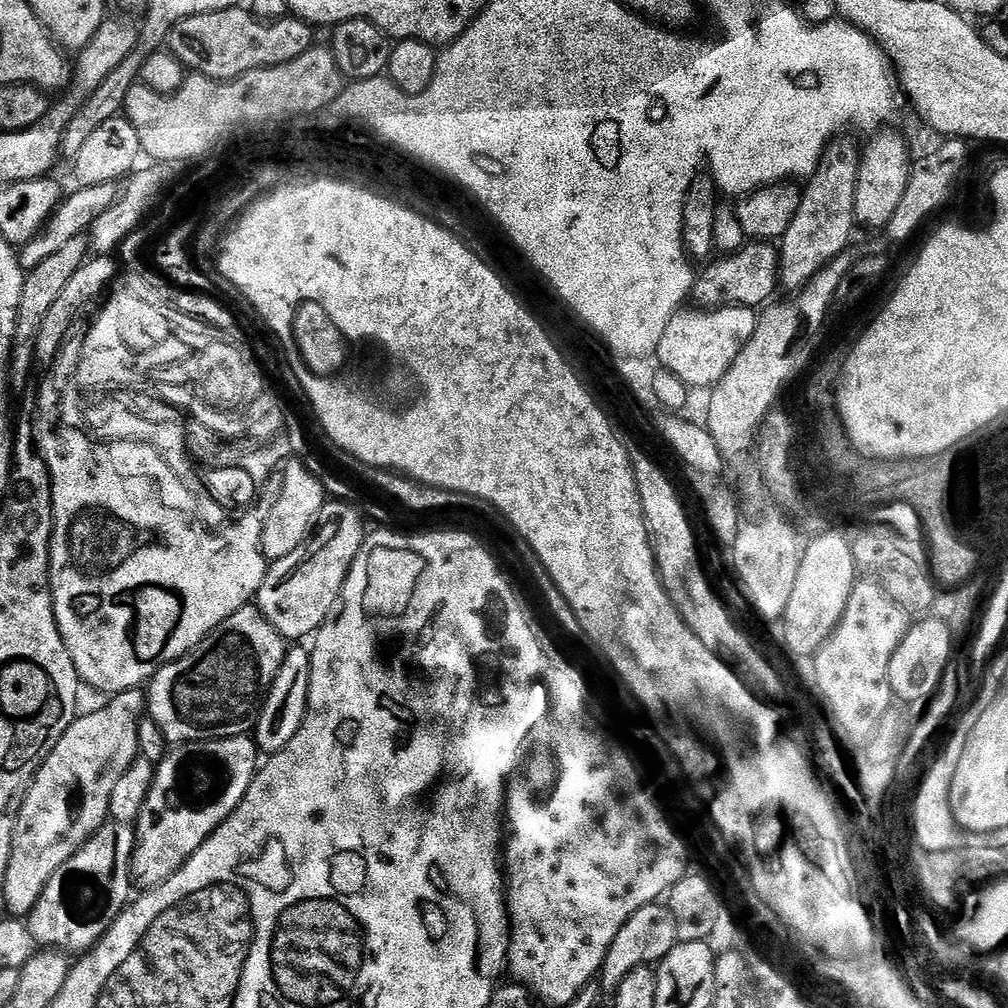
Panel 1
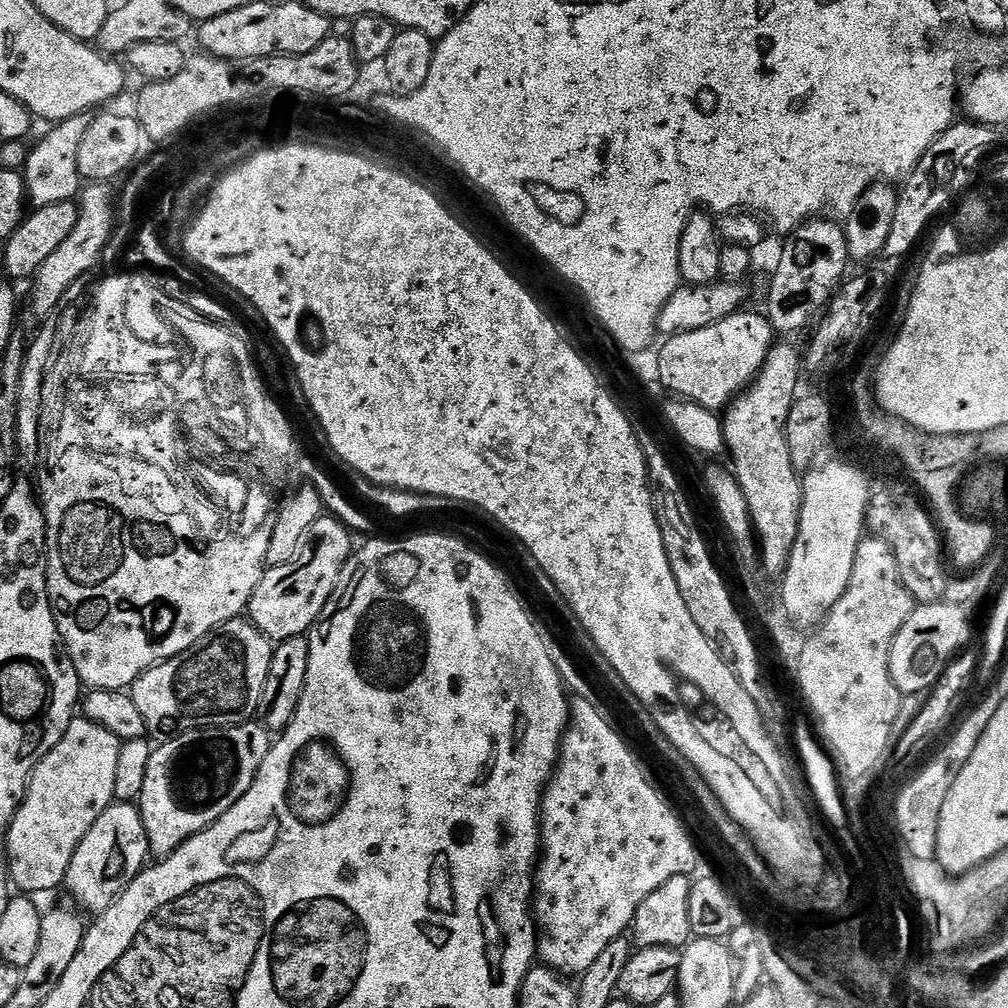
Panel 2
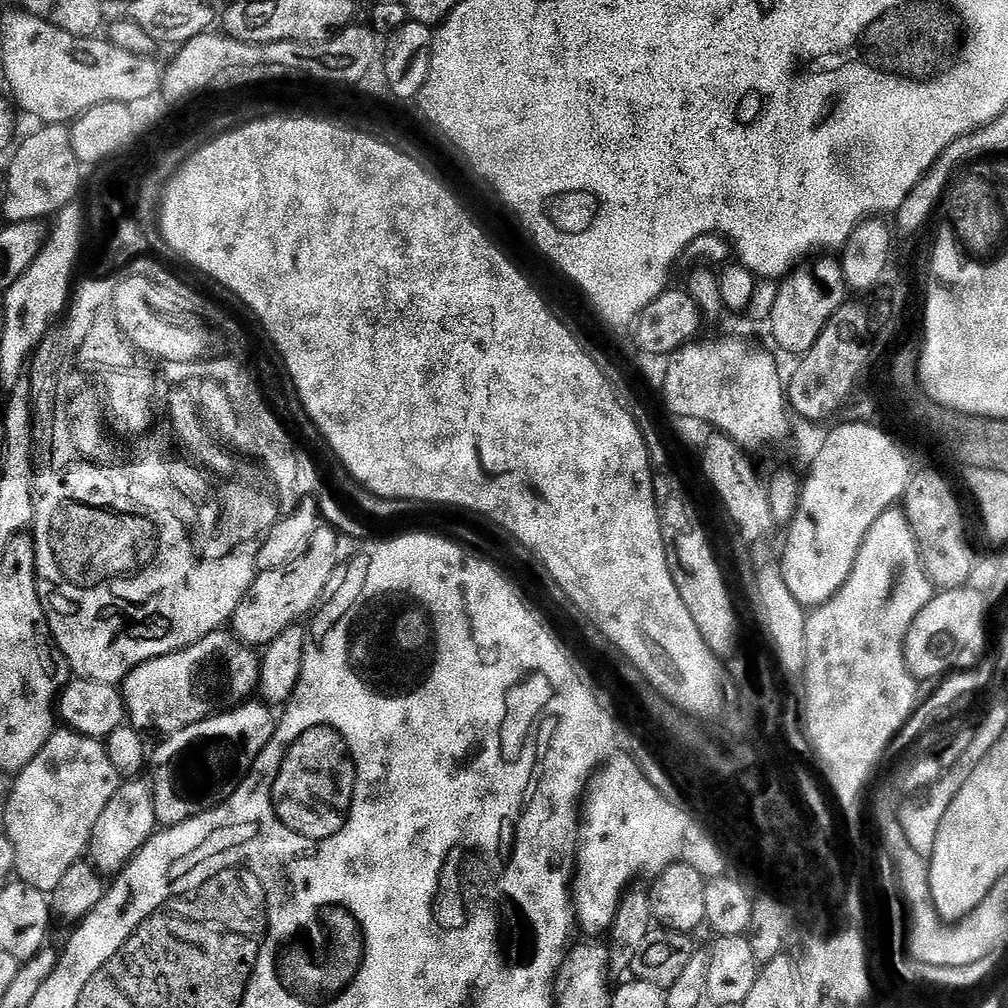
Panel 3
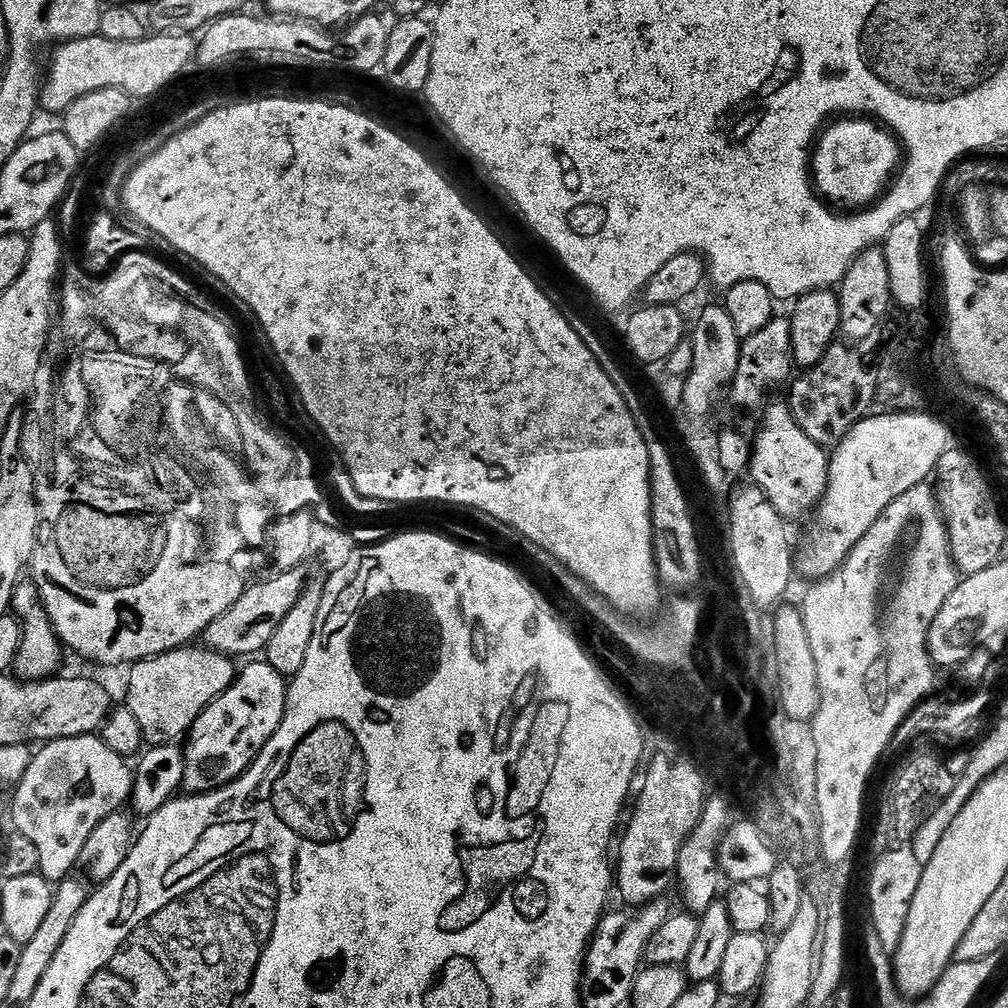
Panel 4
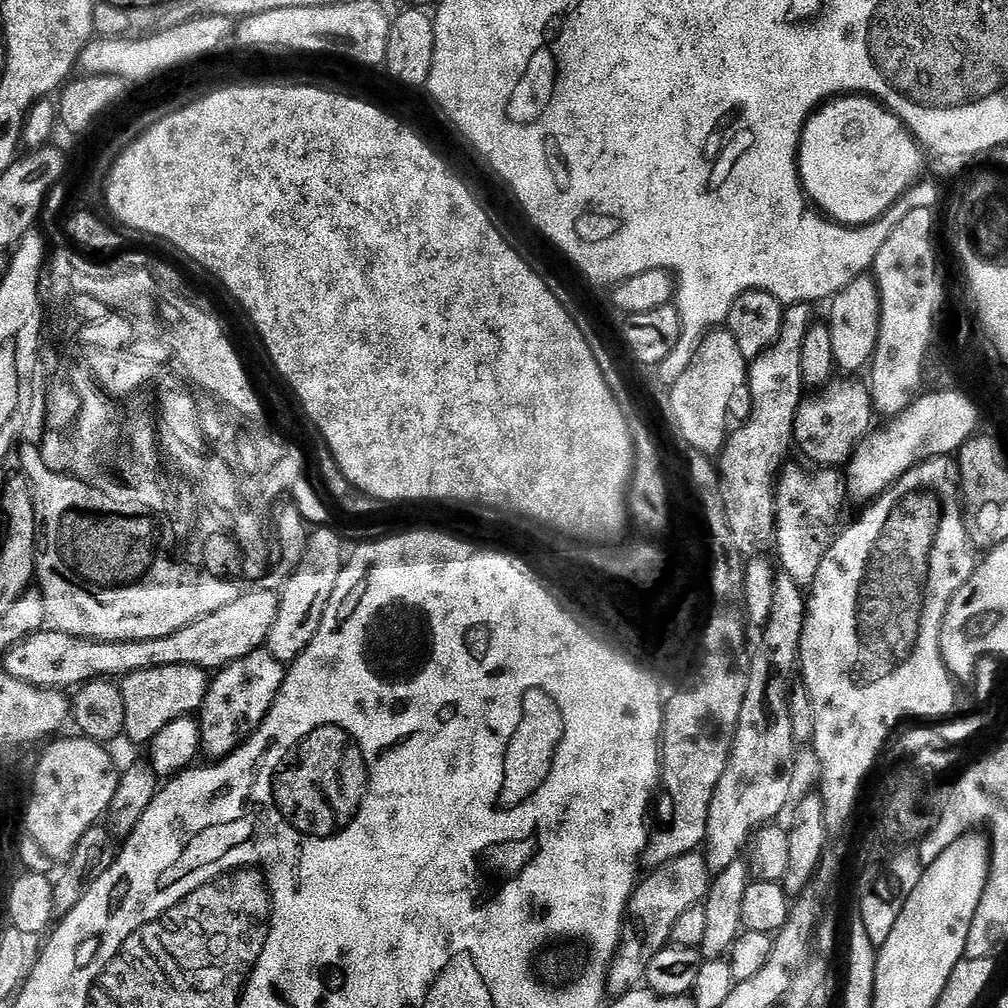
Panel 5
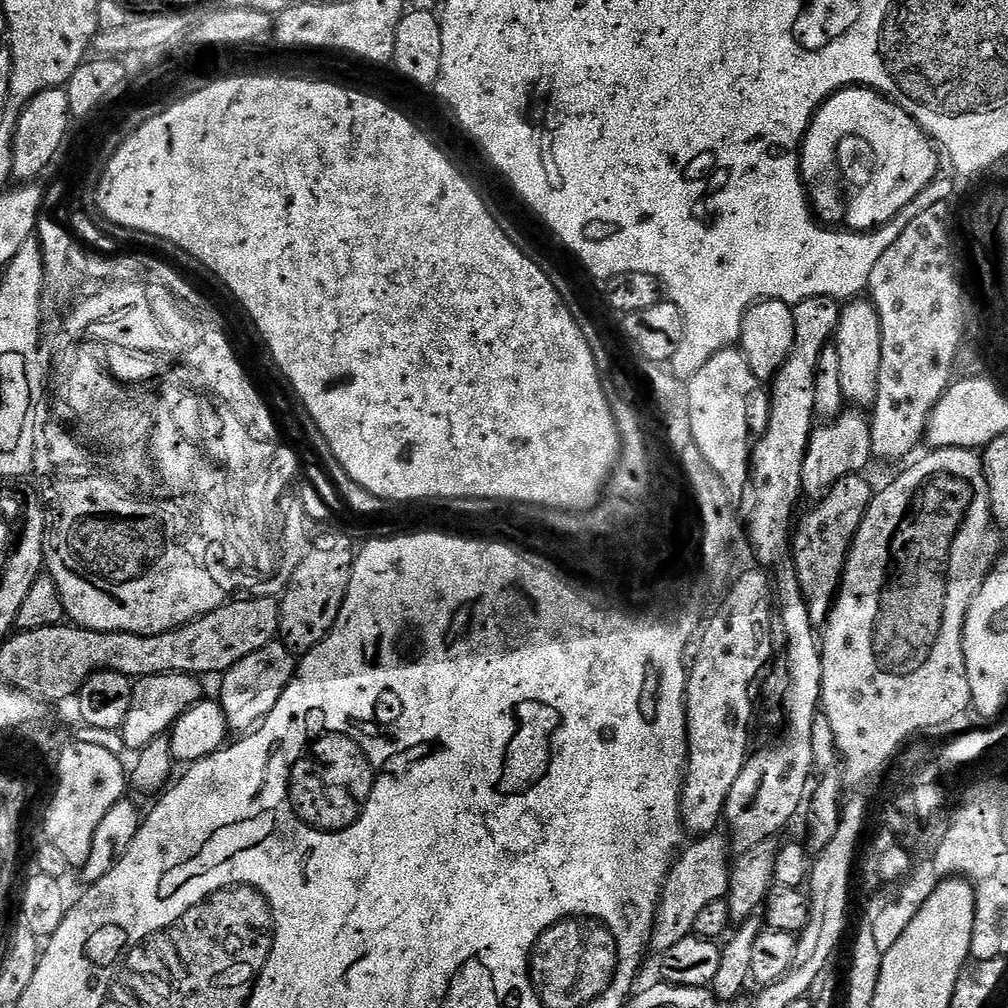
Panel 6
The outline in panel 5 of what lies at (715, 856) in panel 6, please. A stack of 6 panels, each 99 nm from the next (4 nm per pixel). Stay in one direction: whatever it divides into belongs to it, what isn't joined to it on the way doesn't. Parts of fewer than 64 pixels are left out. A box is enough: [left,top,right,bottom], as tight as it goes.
[607,850,710,998]

